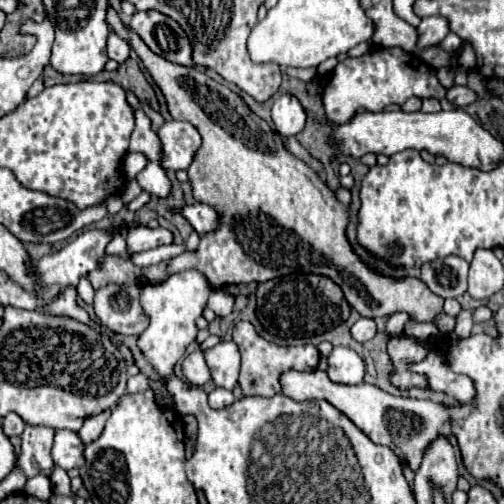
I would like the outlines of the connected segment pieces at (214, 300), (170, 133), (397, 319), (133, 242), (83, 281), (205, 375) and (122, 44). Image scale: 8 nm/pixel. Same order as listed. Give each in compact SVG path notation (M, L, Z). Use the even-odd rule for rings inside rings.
M212 290L208 298L208 308L214 310L216 318L226 318L232 312L232 306L234 306L234 296L224 294L222 290Z
M164 122L156 132L162 144L160 164L166 170L186 170L192 162L192 154L196 154L196 146L200 146L200 134L190 122Z
M406 312L392 314L390 320L388 320L388 326L386 326L386 334L388 334L388 336L398 336L398 334L402 334L402 328L404 328L406 320L410 320L410 316L408 316Z
M140 226L136 230L130 230L126 234L126 244L128 244L128 254L136 254L136 252L144 252L162 244L170 244L172 242L172 234L164 228L146 228Z
M80 278L80 284L78 284L78 294L80 298L86 302L86 304L92 304L92 298L94 298L94 288L92 284L88 282L88 278Z
M198 348L192 354L188 354L182 362L182 374L192 386L202 386L210 380L210 370L204 360L204 352Z
M114 32L108 36L108 58L116 62L124 62L130 56L130 46L126 40L118 38Z

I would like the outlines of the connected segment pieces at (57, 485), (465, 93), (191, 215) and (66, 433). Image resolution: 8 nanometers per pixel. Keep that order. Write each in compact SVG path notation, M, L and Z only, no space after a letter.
M54 468L52 476L50 476L50 482L52 482L52 488L54 488L56 494L62 494L62 496L70 496L70 498L74 498L72 488L70 488L70 478L68 478L68 474L66 474L64 470Z
M452 86L452 88L446 92L446 100L452 102L454 106L462 108L462 106L468 106L468 104L476 102L478 96L476 96L470 88L466 88L466 86Z
M184 204L180 208L174 208L176 214L184 216L188 220L188 224L198 232L198 234L204 234L208 230L214 230L216 228L216 212L210 208L210 206L204 206L204 204Z
M58 430L54 436L52 458L54 458L54 464L64 470L82 468L84 466L84 442L72 430Z

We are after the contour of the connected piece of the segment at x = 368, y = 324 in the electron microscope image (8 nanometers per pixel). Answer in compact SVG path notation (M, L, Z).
M360 318L354 326L352 326L352 336L358 342L368 342L376 336L376 322L372 318Z

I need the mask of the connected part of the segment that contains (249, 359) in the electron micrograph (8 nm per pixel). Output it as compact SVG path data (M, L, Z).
M238 322L234 328L234 342L240 348L242 354L242 370L240 370L240 388L246 396L258 394L258 396L274 396L280 392L280 374L284 370L304 370L312 372L318 368L320 352L316 346L272 346L272 342L264 342L254 330L250 322Z

